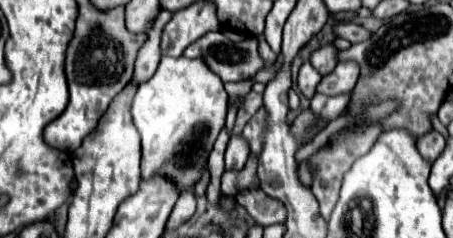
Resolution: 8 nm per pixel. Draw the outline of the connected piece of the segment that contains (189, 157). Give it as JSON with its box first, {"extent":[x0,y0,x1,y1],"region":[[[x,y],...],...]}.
{"extent":[129,57,229,193],"region":[[[163,57],[155,75],[147,83],[139,85],[129,109],[133,125],[141,137],[141,179],[147,181],[159,175],[171,181],[179,193],[193,189],[201,181],[207,169],[209,153],[213,151],[213,143],[219,131],[225,127],[227,101],[229,101],[229,95],[221,79],[215,73],[211,73],[203,61],[187,59],[187,57],[177,57],[177,59]]]}

